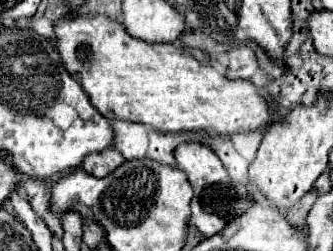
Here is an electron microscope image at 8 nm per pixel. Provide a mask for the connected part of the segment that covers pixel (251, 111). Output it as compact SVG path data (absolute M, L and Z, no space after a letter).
M105 16L93 18L65 18L53 26L53 44L57 46L65 68L75 78L91 104L109 120L129 120L149 124L159 132L209 132L215 130L221 136L241 130L261 130L273 120L273 106L269 100L257 94L257 88L247 80L225 78L225 68L195 48L183 48L177 44L157 44L133 38L125 26Z

